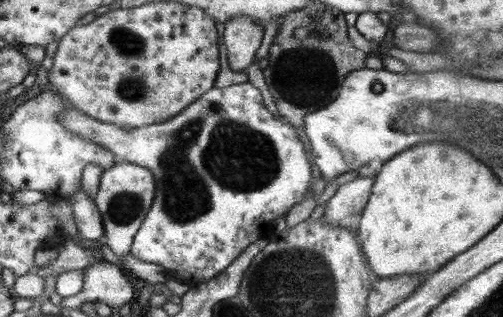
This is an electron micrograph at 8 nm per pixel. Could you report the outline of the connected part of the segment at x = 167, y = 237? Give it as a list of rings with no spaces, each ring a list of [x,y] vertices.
[[[249,81],[221,89],[213,87],[177,116],[141,128],[123,130],[74,108],[59,113],[58,121],[67,130],[112,152],[116,164],[138,164],[153,173],[155,196],[130,253],[143,262],[163,266],[189,288],[225,270],[250,244],[271,233],[275,219],[301,202],[311,188],[306,143],[292,125],[286,125],[266,108],[259,89]]]

